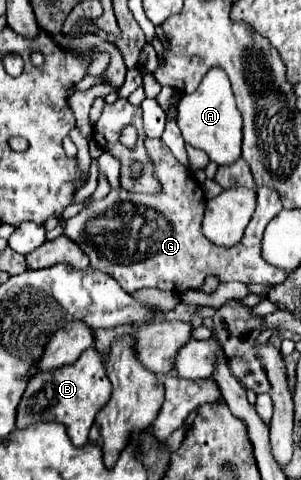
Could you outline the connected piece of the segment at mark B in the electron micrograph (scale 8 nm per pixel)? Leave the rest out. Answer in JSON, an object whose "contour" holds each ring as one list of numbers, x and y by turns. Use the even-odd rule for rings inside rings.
{"contour":[[88,348,74,364,30,378,28,388,18,406,16,428,26,428,34,422,54,420,68,428,68,436,74,446,84,446,88,442,88,430,96,418,96,412,108,402,110,392,112,384,106,374,104,356,100,356,96,348]]}

